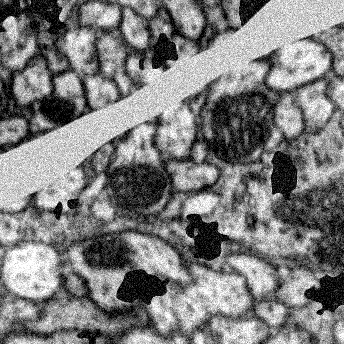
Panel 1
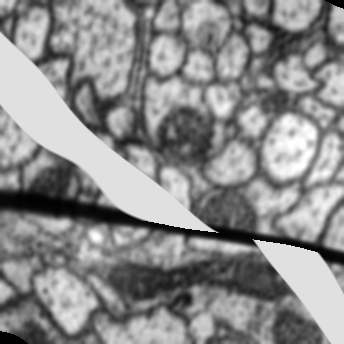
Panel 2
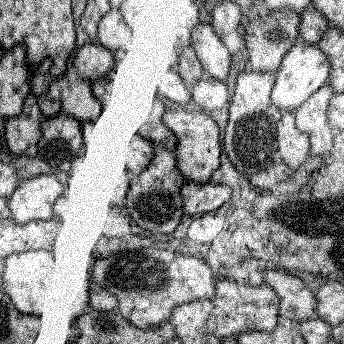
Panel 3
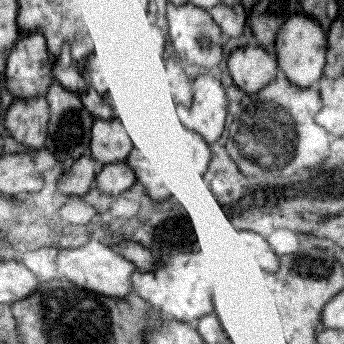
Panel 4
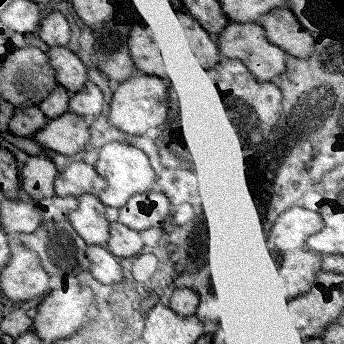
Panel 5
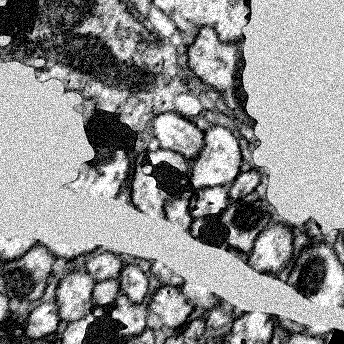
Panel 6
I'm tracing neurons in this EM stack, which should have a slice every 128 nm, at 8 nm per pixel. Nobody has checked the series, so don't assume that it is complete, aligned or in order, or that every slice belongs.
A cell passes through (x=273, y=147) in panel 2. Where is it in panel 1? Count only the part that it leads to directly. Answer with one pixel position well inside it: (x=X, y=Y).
(x=300, y=63)

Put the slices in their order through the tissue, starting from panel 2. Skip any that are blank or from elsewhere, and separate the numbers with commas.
2, 4, 5, 6, 3, 1

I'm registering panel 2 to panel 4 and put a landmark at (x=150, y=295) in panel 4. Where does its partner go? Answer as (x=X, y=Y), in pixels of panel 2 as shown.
(x=99, y=334)

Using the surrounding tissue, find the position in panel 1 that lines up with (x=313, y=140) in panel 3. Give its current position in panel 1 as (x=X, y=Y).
(x=308, y=123)

